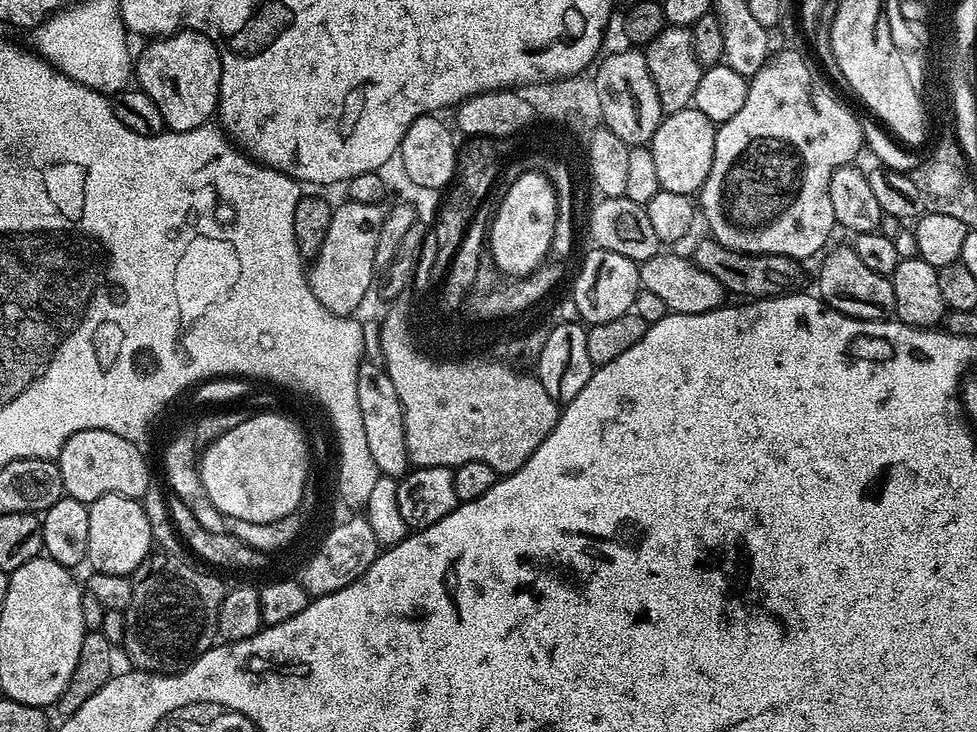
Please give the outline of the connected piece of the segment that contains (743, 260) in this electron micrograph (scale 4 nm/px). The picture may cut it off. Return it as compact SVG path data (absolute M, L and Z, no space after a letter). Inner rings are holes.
M705 238L696 248L694 259L697 266L706 270L708 274L714 274L718 282L724 287L725 293L736 298L751 298L764 300L767 296L787 296L789 292L797 291L804 280L804 272L801 261L792 260L789 256L778 254L750 254L730 250L722 246L718 241Z

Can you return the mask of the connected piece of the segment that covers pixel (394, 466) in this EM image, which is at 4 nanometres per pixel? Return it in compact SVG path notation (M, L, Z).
M361 363L358 370L358 411L362 414L362 426L366 429L366 442L380 473L399 478L410 468L402 402L398 398L398 390L394 390L394 382L390 382L383 367L379 363L368 363Z

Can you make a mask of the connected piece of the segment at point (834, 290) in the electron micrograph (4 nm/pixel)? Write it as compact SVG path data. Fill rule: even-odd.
M852 246L836 248L823 257L820 264L820 289L818 295L825 304L859 320L886 320L895 313L894 286L891 279L876 274L858 258Z

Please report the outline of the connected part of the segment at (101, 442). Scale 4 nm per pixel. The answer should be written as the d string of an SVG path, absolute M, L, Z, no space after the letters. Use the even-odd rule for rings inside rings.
M78 430L78 434L70 434L58 453L65 493L87 505L106 494L122 494L140 500L154 480L148 473L148 460L140 453L140 447L139 443L110 434L110 430Z

